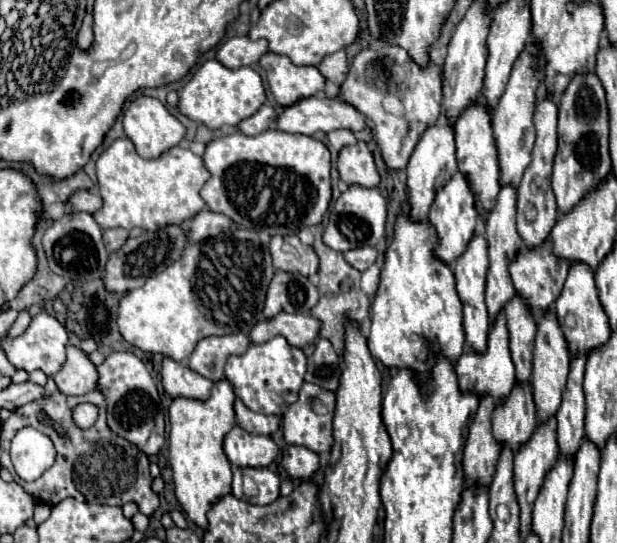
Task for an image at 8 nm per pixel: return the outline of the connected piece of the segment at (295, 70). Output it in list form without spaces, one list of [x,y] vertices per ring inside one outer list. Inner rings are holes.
[[[271,51],[259,59],[255,71],[261,75],[265,91],[271,93],[275,103],[281,107],[317,95],[325,87],[325,77],[317,67],[297,67],[289,57],[275,55]]]

